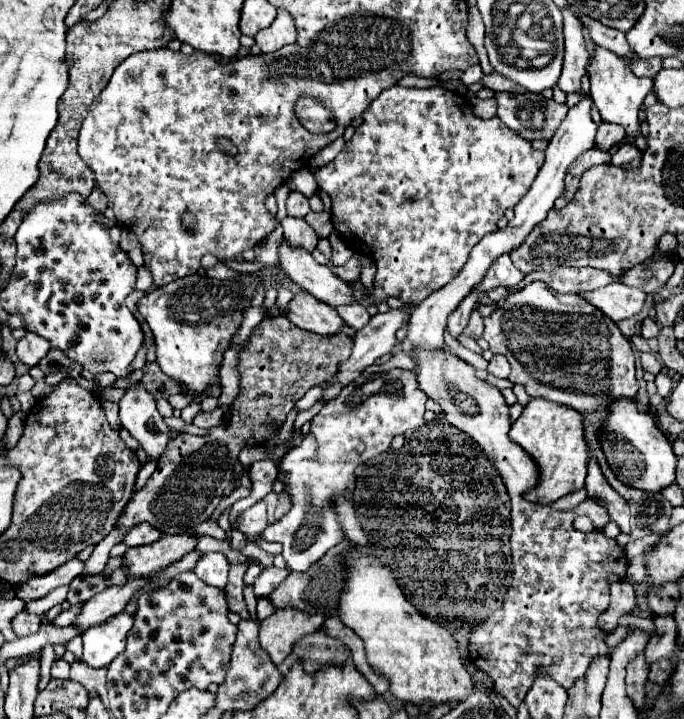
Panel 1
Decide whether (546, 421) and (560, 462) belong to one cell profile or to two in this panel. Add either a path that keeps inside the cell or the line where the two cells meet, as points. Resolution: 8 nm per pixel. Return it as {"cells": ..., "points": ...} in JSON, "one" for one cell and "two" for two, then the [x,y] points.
{"cells":"one","points":[[555,451],[565,459]]}

